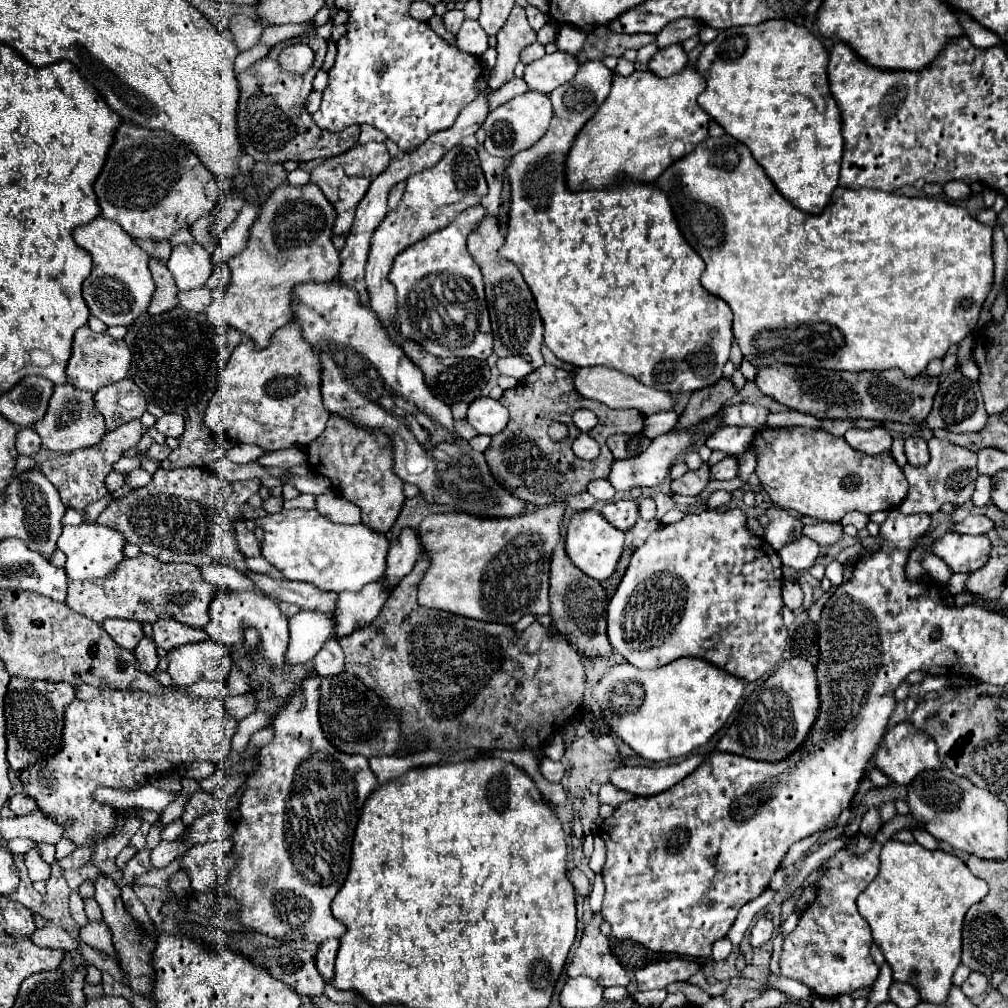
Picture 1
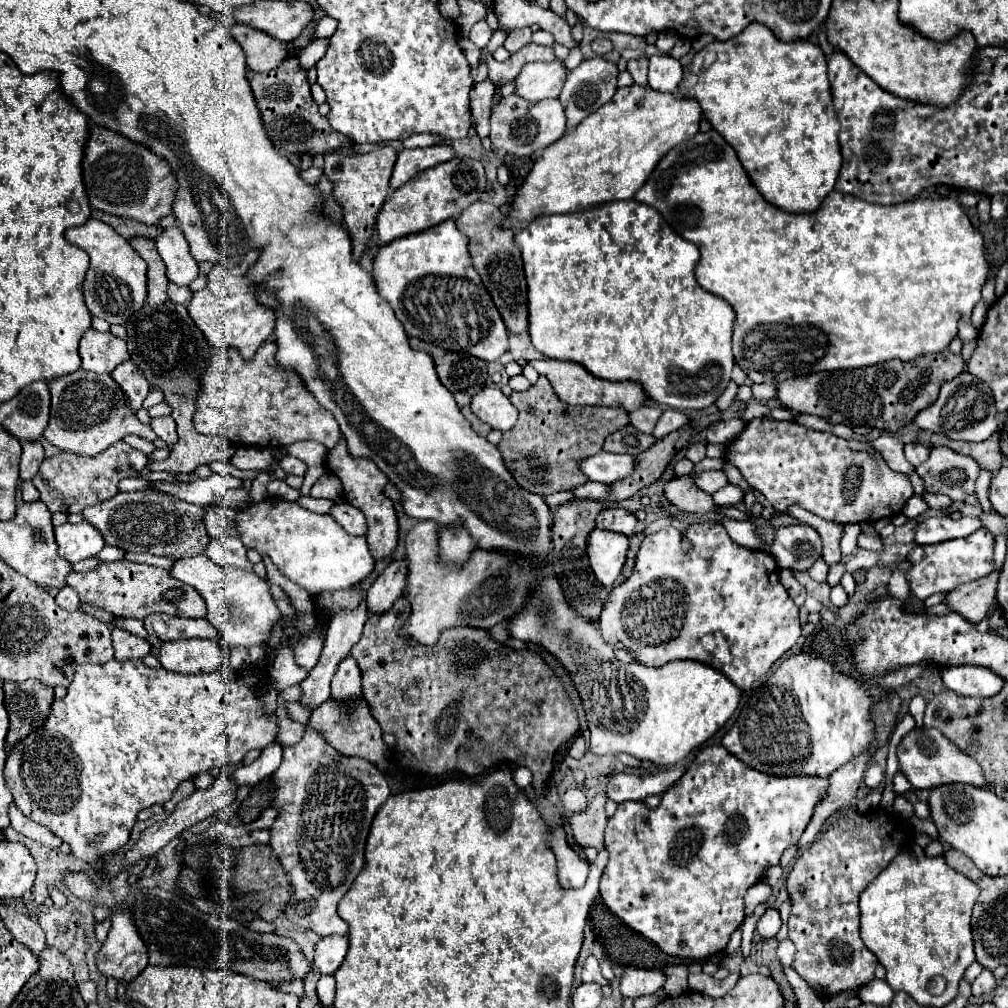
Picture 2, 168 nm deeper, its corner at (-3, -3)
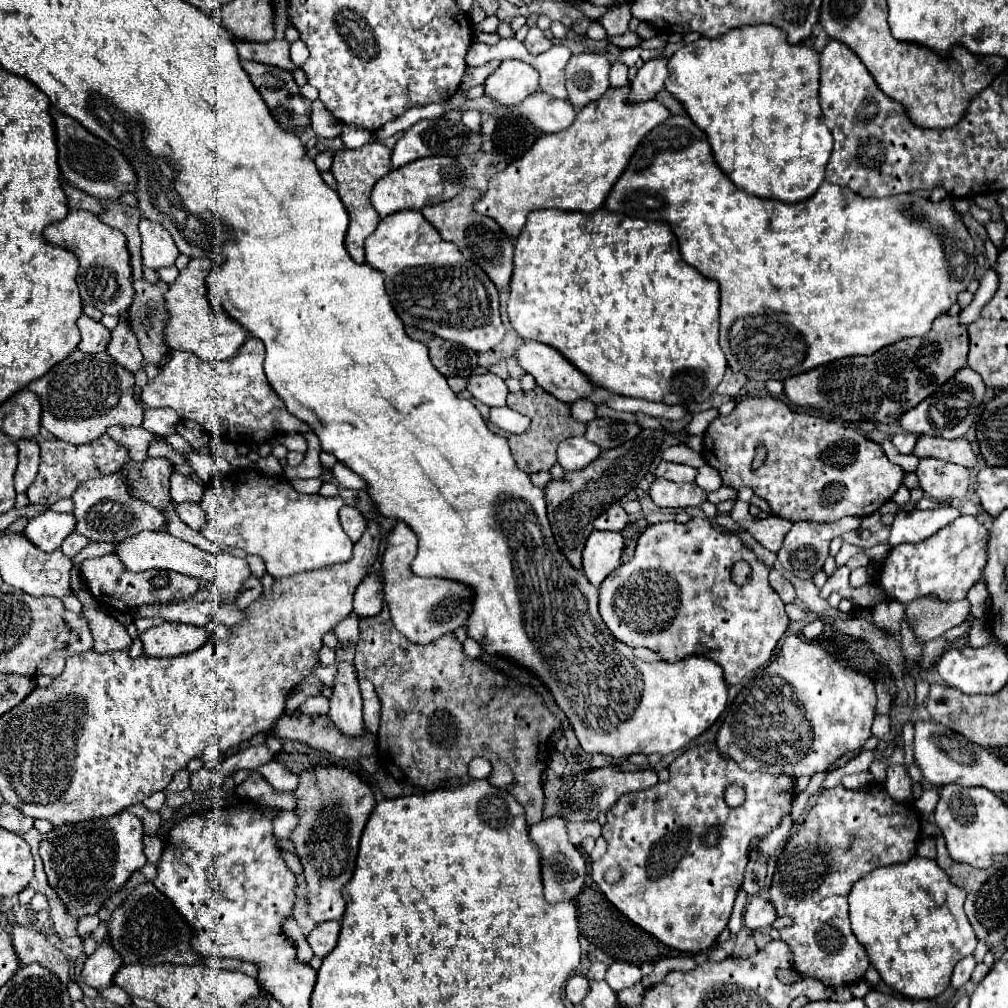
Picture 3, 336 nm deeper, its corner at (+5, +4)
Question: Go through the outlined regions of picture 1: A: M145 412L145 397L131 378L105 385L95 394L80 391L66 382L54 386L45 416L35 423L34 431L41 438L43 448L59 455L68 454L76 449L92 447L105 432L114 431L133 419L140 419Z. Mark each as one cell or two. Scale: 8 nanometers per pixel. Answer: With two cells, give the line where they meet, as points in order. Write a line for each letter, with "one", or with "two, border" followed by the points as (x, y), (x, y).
A: two, border (94, 394), (92, 396), (93, 406), (104, 420), (104, 429), (106, 431)

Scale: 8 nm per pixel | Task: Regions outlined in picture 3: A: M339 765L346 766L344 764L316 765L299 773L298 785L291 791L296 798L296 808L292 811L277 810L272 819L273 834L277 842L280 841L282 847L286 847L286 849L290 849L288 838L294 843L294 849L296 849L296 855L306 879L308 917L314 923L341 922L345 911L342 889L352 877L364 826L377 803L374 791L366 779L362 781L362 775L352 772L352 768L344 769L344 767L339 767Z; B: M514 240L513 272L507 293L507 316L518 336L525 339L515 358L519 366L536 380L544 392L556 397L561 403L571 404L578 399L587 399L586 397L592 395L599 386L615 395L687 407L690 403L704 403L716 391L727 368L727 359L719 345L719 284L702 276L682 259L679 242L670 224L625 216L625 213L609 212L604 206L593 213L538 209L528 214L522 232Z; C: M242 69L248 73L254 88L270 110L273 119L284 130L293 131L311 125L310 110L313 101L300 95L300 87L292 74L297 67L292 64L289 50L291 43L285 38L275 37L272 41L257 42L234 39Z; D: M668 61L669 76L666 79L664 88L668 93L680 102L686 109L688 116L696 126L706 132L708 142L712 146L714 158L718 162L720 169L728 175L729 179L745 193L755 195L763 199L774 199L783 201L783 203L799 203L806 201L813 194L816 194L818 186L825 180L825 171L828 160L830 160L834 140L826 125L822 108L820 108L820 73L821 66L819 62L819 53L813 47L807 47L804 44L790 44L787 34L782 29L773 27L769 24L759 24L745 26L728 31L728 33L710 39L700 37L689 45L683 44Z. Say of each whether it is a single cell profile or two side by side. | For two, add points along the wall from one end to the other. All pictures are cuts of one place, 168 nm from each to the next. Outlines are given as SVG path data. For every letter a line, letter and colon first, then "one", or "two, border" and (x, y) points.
A: two, border (293, 809), (293, 813), (296, 816), (296, 825), (289, 834), (289, 837)
B: two, border (525, 341), (538, 340), (556, 348), (597, 386)
C: two, border (241, 60), (249, 59), (272, 64), (291, 72)
D: one

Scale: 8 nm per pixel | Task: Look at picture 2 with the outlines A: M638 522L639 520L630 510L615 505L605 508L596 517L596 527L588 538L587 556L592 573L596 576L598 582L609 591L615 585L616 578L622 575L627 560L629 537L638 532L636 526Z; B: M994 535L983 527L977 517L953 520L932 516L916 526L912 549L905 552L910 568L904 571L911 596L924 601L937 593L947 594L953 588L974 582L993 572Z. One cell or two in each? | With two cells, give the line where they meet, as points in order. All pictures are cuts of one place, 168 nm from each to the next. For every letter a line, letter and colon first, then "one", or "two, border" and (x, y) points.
A: two, border (596, 527), (612, 531), (628, 537)
B: two, border (983, 527), (963, 538), (947, 539), (933, 544), (914, 544)

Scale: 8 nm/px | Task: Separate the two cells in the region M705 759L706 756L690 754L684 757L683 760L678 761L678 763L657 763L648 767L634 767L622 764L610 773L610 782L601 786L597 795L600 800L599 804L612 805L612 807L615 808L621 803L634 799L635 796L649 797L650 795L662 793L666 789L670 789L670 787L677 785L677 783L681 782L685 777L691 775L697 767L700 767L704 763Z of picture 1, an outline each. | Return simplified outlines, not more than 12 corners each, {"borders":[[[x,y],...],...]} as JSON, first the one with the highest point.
{"borders":[[[706,756],[648,767],[622,764],[609,781],[649,797],[677,785]],[[610,782],[601,786],[597,796],[600,805],[614,808],[635,798]]]}

